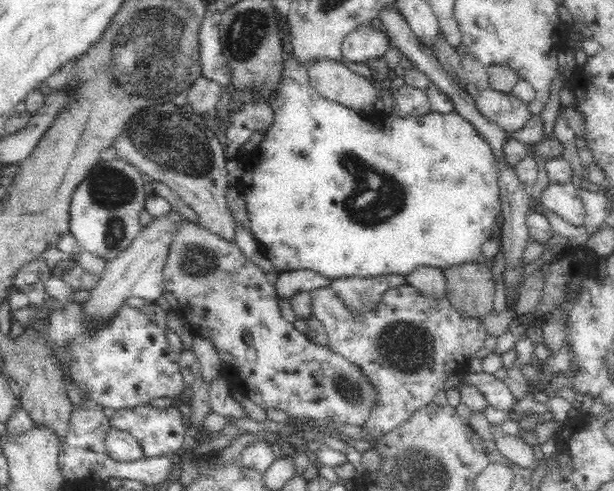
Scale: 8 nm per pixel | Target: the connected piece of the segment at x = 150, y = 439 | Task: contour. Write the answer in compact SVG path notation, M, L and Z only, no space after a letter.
M142 405L135 408L120 409L111 418L110 424L115 428L127 430L134 437L137 437L143 451L145 451L145 456L167 455L173 457L173 454L182 455L183 453L185 428L182 424L182 418L183 415L177 406L153 408L153 406Z

